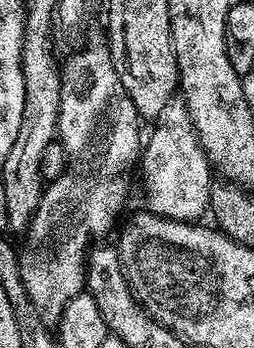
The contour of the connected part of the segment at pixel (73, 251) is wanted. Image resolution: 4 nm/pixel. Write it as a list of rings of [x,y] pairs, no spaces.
[[[103,41],[92,42],[85,50],[69,56],[68,63],[63,63],[60,72],[60,115],[56,129],[70,168],[53,182],[47,183],[42,200],[23,235],[24,247],[21,245],[18,250],[22,284],[26,284],[26,292],[34,308],[38,308],[46,323],[59,322],[66,304],[70,304],[74,296],[85,293],[90,247],[100,240],[95,238],[110,233],[112,225],[121,221],[120,213],[128,198],[124,173],[135,164],[140,154],[140,125],[140,113],[134,108],[126,88],[122,88],[122,80],[114,68],[112,51]]]

